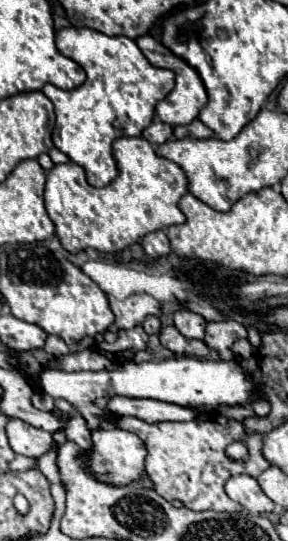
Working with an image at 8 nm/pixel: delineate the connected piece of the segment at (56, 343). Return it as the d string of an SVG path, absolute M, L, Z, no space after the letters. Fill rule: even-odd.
M48 335L44 349L46 349L46 353L56 355L56 357L62 357L62 355L70 353L70 347L60 337L56 337L56 335Z

